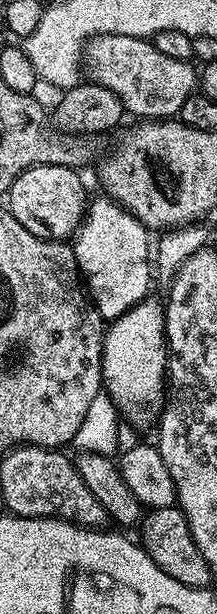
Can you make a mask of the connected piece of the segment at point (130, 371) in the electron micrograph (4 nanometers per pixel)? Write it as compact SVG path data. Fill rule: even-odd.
M154 297L142 299L133 309L129 309L121 317L110 320L103 332L103 386L120 416L127 419L135 427L143 427L146 423L154 424L163 412L165 384L167 381L167 317L165 307Z

